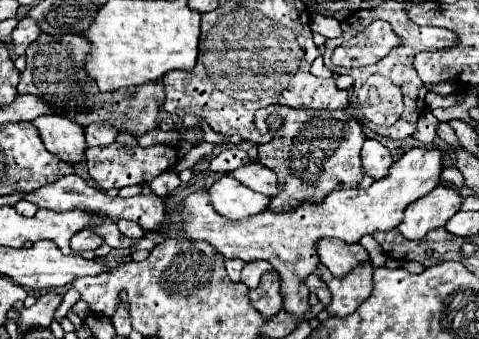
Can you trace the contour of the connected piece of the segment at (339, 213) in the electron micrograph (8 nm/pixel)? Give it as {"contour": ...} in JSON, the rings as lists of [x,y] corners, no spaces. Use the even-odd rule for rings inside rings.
{"contour":[[[413,148],[405,152],[389,170],[389,178],[373,182],[367,190],[363,188],[347,188],[335,190],[325,196],[319,204],[303,202],[295,210],[289,212],[271,212],[265,210],[261,214],[243,218],[243,220],[227,220],[213,210],[209,194],[205,190],[193,192],[185,198],[185,206],[181,206],[183,230],[189,240],[205,240],[225,258],[241,258],[243,262],[267,260],[281,278],[281,296],[283,308],[289,310],[303,320],[303,314],[309,310],[309,288],[305,286],[305,278],[317,268],[317,250],[315,244],[319,238],[339,238],[343,242],[355,244],[363,236],[373,234],[377,230],[389,232],[403,220],[405,208],[429,194],[441,180],[441,152],[437,148]]]}

